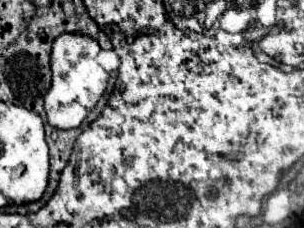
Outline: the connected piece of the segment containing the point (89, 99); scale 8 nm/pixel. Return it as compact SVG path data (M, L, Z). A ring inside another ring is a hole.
M61 35L53 43L51 51L51 71L53 83L45 95L45 113L47 121L55 129L75 129L83 123L89 111L97 105L101 95L105 93L109 73L97 63L99 53L97 41L87 35Z

